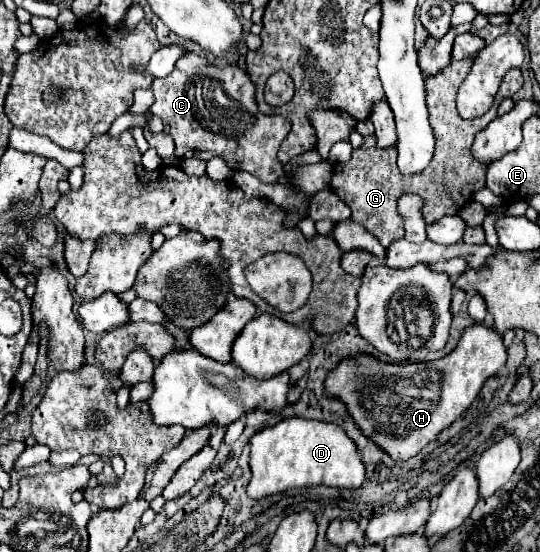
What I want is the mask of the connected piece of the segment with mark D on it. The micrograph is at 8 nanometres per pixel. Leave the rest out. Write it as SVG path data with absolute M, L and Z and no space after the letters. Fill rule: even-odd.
M282 419L250 439L252 481L246 487L248 497L262 499L296 487L338 487L358 489L364 483L364 463L356 453L354 441L338 427L312 419Z

